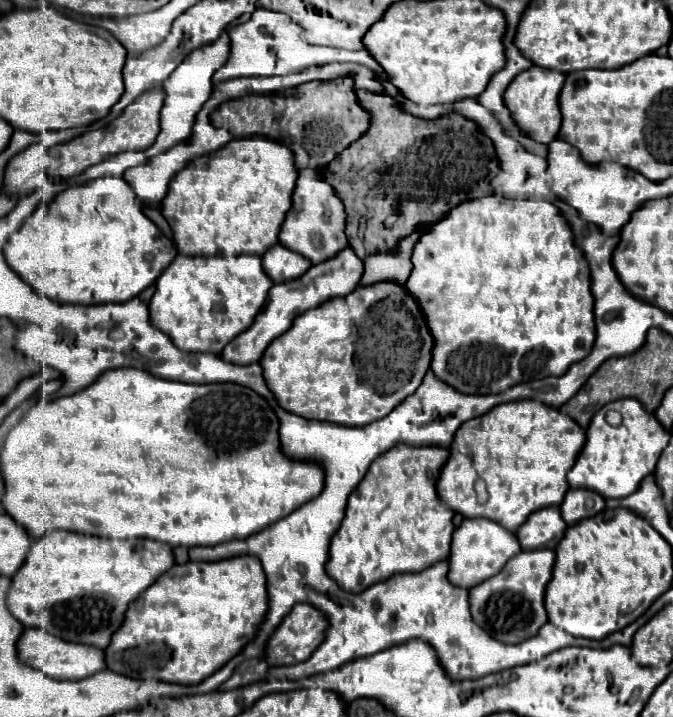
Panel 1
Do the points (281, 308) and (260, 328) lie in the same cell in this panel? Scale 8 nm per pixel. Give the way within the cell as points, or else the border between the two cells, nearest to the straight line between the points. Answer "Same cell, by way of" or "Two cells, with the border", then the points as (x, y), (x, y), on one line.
Same cell, by way of (279, 306)

